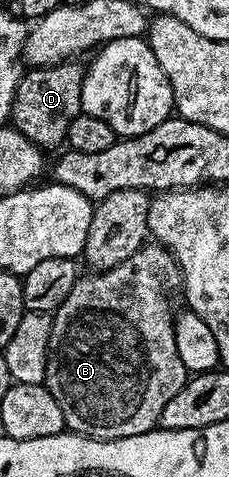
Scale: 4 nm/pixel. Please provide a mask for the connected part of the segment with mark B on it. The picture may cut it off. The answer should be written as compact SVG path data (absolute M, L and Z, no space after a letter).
M144 245L139 250L123 261L123 265L115 265L106 271L82 274L75 281L75 289L67 293L67 301L59 305L56 311L52 312L53 328L51 329L51 341L49 342L49 356L47 357L47 373L45 374L44 385L59 401L59 409L63 409L66 428L72 434L85 435L88 439L122 439L123 437L135 437L136 435L146 435L154 430L161 422L161 414L167 406L167 401L183 389L187 378L187 372L183 365L183 360L179 358L179 349L175 349L175 329L173 321L175 311L169 308L169 295L165 292L165 283L161 278L165 271L174 270L175 260L168 247L162 245Z

